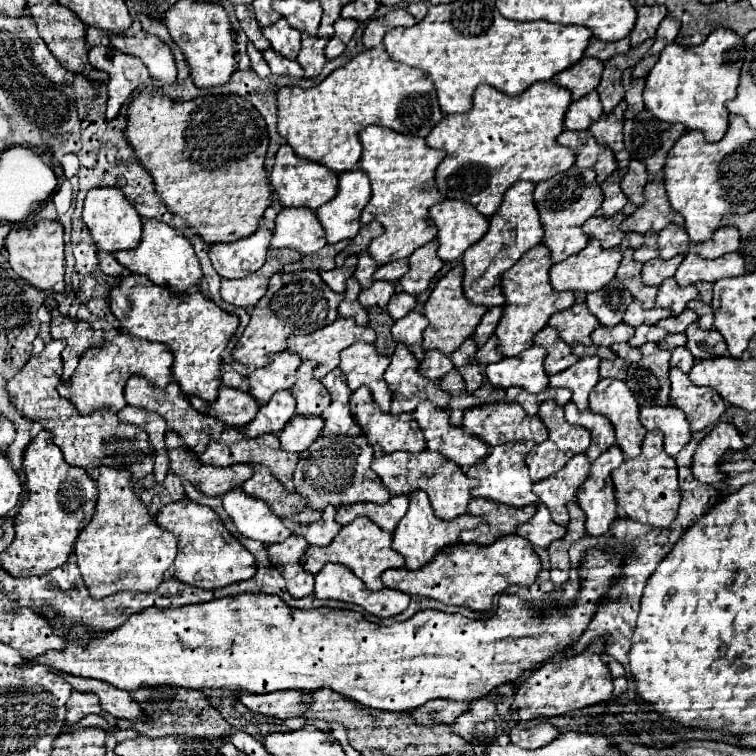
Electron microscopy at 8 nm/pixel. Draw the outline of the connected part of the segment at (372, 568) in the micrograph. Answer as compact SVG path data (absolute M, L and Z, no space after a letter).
M356 518L350 524L342 526L338 536L328 546L310 546L304 552L304 570L310 574L318 574L324 564L338 562L348 566L364 584L368 590L380 590L384 584L380 580L380 574L388 568L402 568L404 558L392 550L392 534L380 530L372 520L368 518Z

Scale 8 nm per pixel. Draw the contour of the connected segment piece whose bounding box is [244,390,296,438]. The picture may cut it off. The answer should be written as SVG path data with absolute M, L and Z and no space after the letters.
M288 390L276 392L276 396L270 398L268 404L260 406L256 418L244 426L244 436L256 438L260 434L278 434L284 424L294 416L294 398Z

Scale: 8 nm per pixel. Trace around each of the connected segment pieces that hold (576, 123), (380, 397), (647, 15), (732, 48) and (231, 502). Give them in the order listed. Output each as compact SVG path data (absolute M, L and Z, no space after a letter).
M596 92L586 94L584 98L570 104L566 116L564 116L564 128L566 130L588 130L592 122L596 122L602 116L602 104L598 100Z
M356 342L348 346L340 354L340 370L346 376L348 388L358 390L360 386L368 386L372 392L374 402L380 406L382 412L390 410L390 390L384 380L384 370L390 360L376 352L374 344Z
M638 6L638 20L628 36L632 48L640 46L648 38L654 38L656 28L664 18L666 18L664 6Z
M728 28L714 30L700 46L666 46L646 76L644 104L648 112L668 124L680 122L686 130L700 130L710 142L722 140L728 128L728 110L724 108L724 102L736 96L740 76L738 50L744 50L744 40Z
M242 490L224 494L222 504L236 530L246 538L258 540L268 546L274 542L282 542L292 534L262 500L244 496Z

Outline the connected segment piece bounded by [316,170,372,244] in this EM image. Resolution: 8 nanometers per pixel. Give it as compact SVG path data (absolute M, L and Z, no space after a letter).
M362 170L342 172L338 176L336 196L316 210L328 244L350 240L358 234L360 212L368 204L370 194L368 176Z

